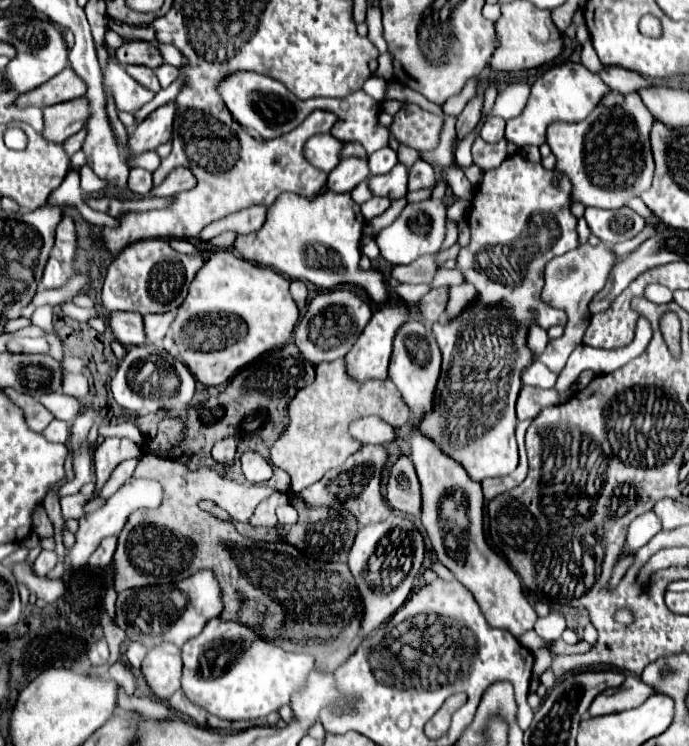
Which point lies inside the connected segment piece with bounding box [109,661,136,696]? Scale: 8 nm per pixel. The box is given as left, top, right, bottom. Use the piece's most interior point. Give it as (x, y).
(119, 672)

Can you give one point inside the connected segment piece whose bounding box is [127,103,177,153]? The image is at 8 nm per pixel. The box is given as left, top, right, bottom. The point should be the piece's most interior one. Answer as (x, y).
(157, 128)

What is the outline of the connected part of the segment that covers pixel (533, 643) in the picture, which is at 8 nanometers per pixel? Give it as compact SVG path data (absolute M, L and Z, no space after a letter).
M527 631L527 633L519 639L519 643L521 643L523 647L527 647L529 651L537 651L537 649L545 647L545 641L543 641L535 631Z

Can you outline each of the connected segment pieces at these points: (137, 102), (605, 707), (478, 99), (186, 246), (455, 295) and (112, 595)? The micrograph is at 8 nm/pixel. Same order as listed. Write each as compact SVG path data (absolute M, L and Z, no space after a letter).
M115 61L109 63L109 67L105 71L105 81L107 81L107 87L111 89L111 95L115 97L115 105L119 111L135 113L137 109L141 109L143 105L147 105L155 97L155 93L151 89L139 85Z
M629 673L625 687L607 689L607 691L599 693L599 697L595 697L593 705L589 707L589 713L591 713L591 717L621 713L621 711L643 705L647 701L647 697L651 697L653 693L657 693L655 685L643 683L641 677L637 677L635 673Z
M475 95L467 107L463 109L463 113L457 117L457 133L459 139L463 139L481 119L481 111L483 111L483 95Z
M171 239L171 241L169 241L169 245L171 245L175 251L185 253L185 255L197 255L197 253L199 253L199 251L197 251L197 247L195 247L191 241L179 241L179 239Z
M459 285L459 287L449 287L449 303L445 309L447 317L455 317L461 313L471 301L475 299L475 291L469 285Z
M107 587L107 589L105 590L104 604L108 615L110 616L110 618L114 623L115 623L114 618L116 614L116 610L115 610L116 599L117 599L117 593L114 590L114 588Z

